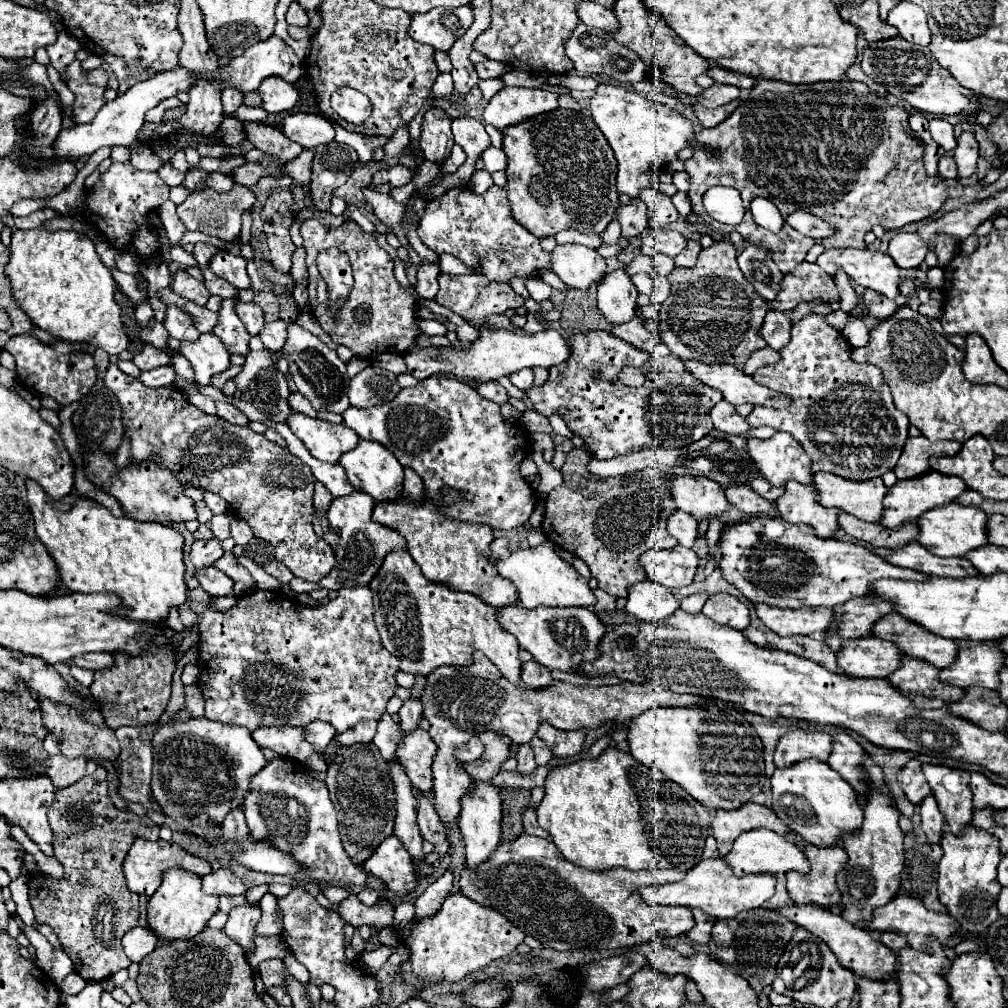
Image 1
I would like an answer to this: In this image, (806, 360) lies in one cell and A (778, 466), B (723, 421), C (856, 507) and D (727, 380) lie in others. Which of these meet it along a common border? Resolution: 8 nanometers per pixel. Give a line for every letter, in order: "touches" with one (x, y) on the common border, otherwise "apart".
A: touches (801, 446)
B: touches (748, 422)
C: touches (847, 478)
D: touches (775, 390)

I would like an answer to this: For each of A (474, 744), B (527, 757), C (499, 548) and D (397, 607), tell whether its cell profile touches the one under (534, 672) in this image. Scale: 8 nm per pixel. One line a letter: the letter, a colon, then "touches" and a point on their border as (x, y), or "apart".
A: apart
B: apart
C: apart
D: touches (520, 668)

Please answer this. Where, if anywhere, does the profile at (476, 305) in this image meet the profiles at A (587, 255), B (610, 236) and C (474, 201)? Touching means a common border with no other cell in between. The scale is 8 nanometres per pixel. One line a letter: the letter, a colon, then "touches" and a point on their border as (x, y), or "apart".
A: apart
B: apart
C: touches (489, 278)

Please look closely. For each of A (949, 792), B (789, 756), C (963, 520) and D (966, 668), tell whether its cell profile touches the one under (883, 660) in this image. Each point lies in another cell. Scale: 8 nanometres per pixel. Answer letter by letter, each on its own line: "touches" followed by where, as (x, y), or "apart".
A: apart
B: apart
C: apart
D: apart

